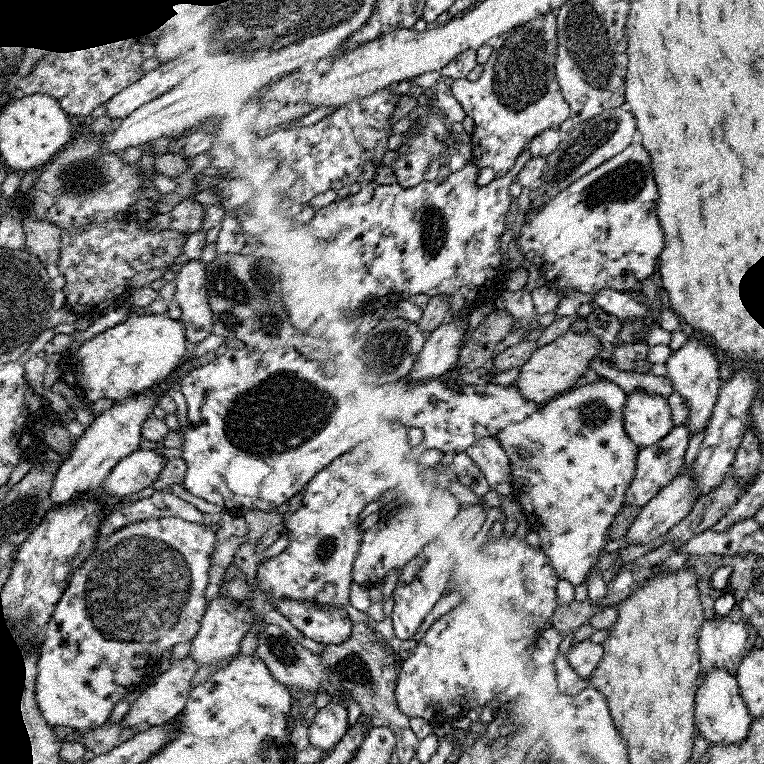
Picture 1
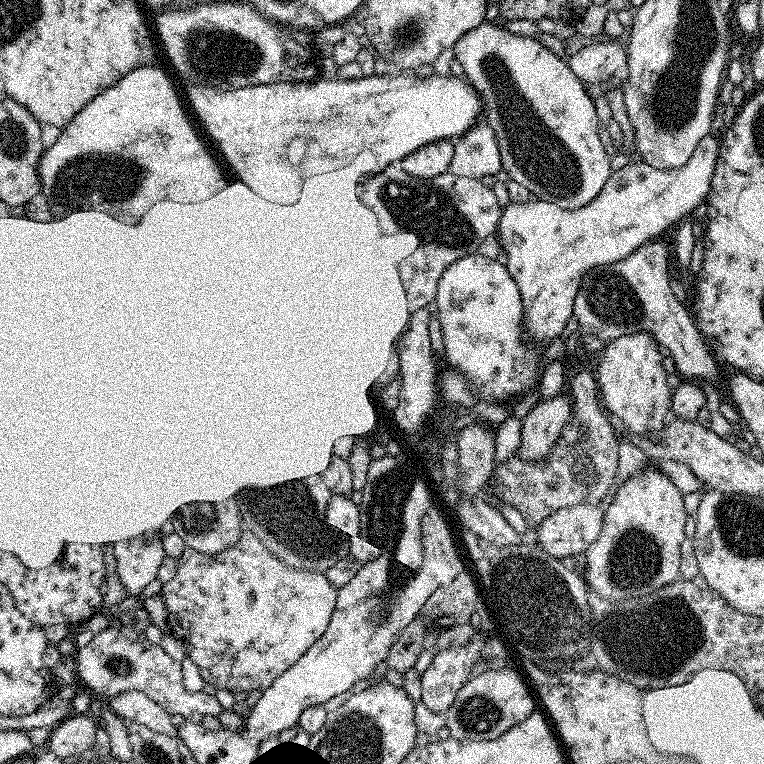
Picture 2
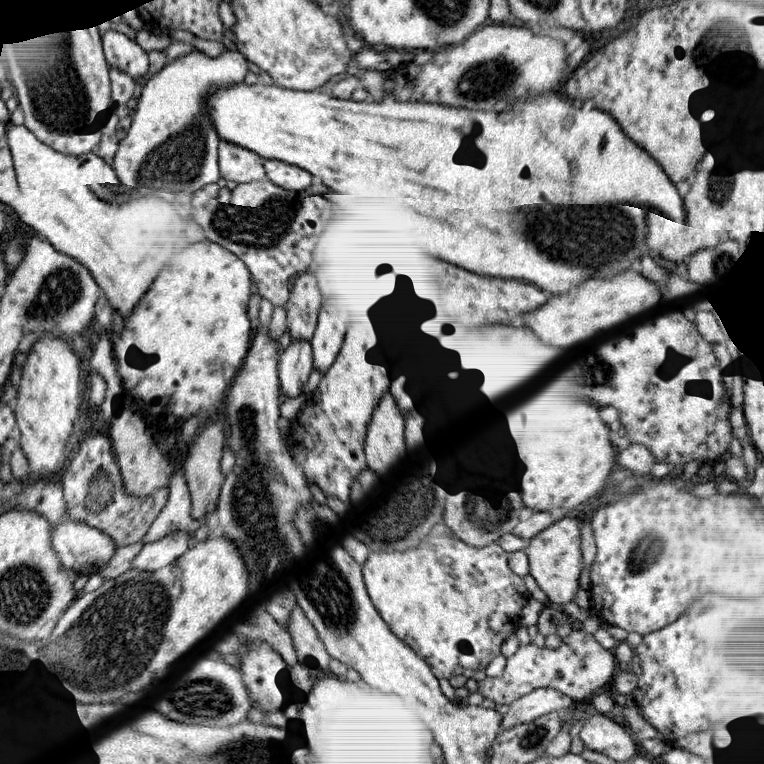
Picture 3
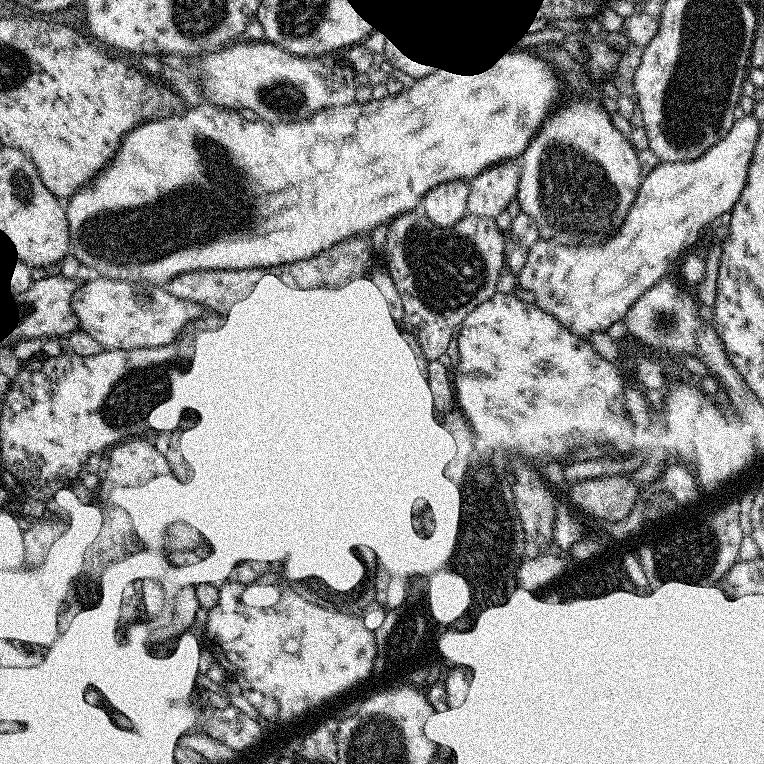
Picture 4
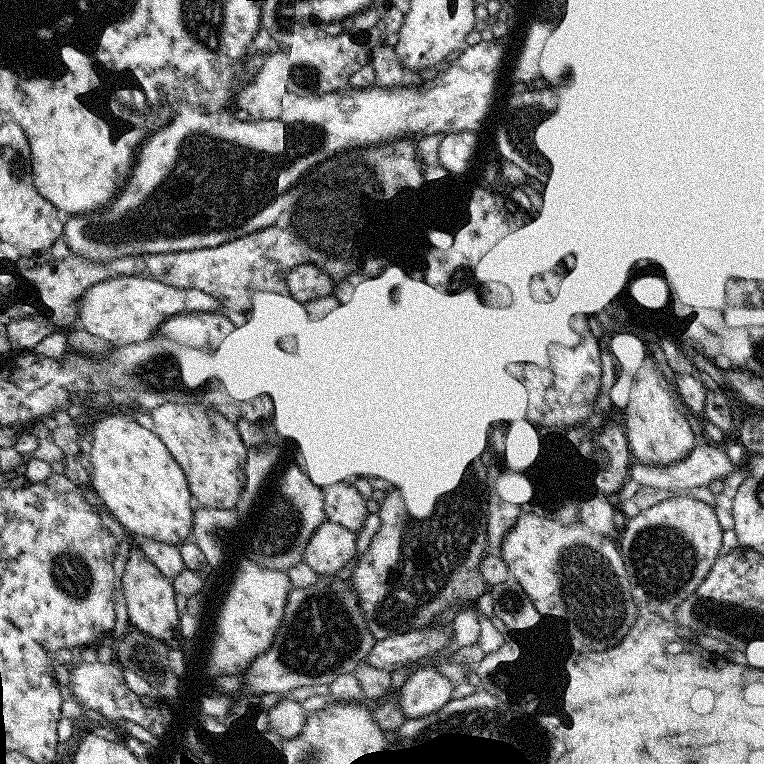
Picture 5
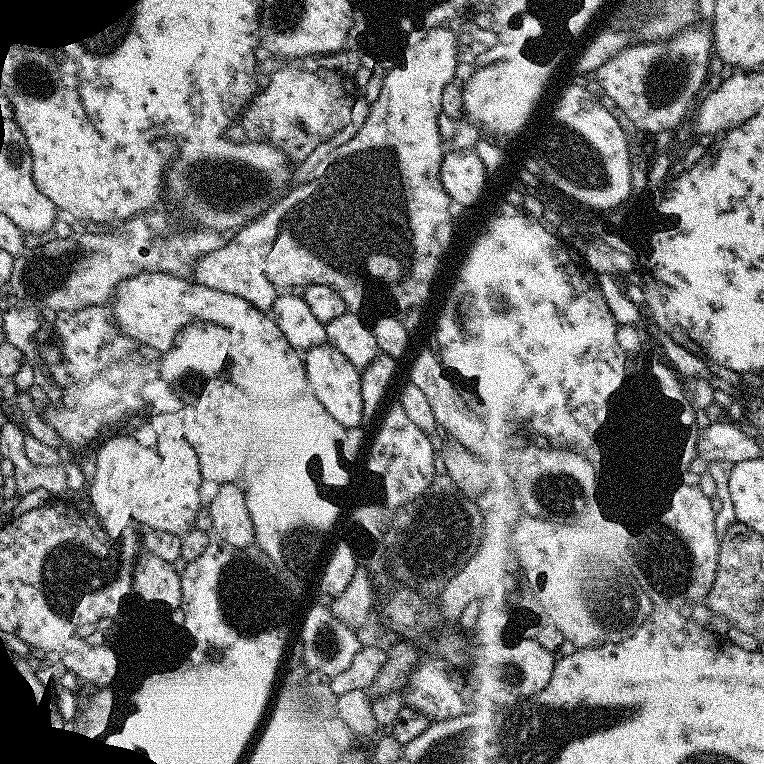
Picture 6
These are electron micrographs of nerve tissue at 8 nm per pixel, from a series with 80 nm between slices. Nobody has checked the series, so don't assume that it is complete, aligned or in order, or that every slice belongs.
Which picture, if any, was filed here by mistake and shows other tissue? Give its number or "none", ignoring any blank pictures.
1

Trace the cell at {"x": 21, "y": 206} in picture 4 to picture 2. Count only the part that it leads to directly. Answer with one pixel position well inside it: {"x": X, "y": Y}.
{"x": 1, "y": 153}

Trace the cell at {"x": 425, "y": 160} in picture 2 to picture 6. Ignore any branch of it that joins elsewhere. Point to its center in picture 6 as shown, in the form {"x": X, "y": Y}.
{"x": 463, "y": 180}

